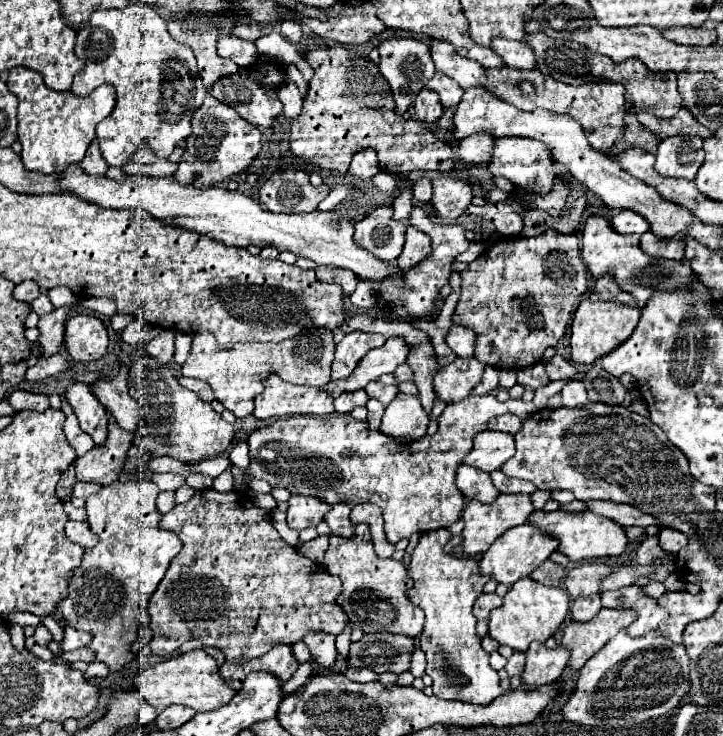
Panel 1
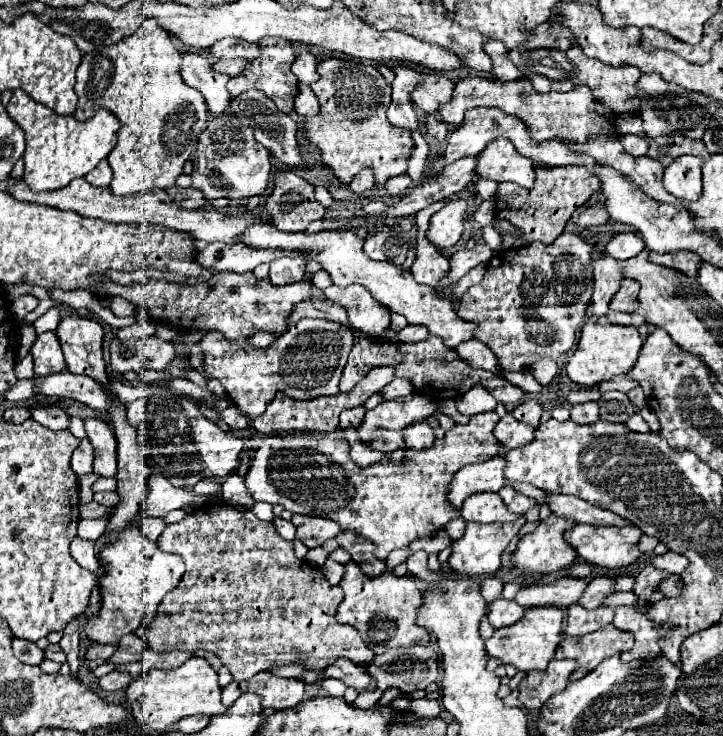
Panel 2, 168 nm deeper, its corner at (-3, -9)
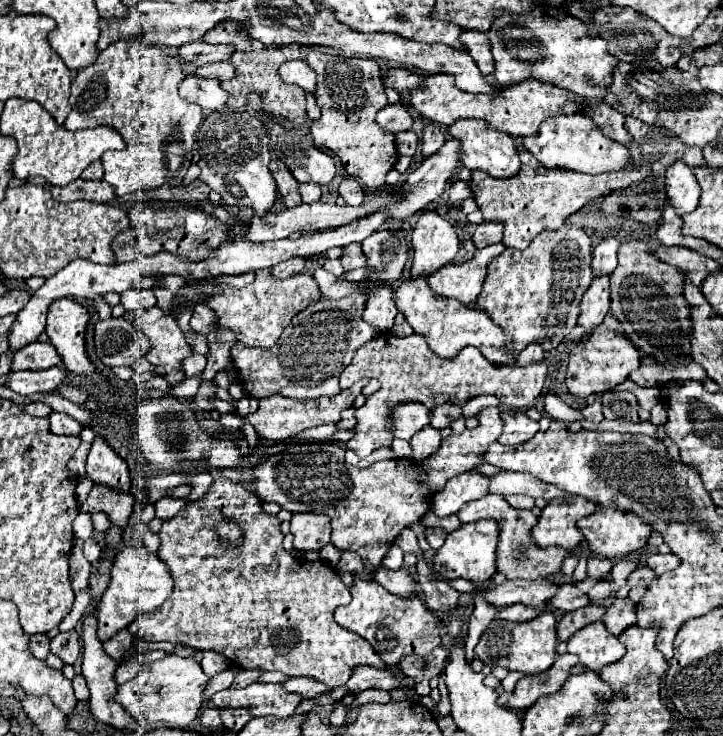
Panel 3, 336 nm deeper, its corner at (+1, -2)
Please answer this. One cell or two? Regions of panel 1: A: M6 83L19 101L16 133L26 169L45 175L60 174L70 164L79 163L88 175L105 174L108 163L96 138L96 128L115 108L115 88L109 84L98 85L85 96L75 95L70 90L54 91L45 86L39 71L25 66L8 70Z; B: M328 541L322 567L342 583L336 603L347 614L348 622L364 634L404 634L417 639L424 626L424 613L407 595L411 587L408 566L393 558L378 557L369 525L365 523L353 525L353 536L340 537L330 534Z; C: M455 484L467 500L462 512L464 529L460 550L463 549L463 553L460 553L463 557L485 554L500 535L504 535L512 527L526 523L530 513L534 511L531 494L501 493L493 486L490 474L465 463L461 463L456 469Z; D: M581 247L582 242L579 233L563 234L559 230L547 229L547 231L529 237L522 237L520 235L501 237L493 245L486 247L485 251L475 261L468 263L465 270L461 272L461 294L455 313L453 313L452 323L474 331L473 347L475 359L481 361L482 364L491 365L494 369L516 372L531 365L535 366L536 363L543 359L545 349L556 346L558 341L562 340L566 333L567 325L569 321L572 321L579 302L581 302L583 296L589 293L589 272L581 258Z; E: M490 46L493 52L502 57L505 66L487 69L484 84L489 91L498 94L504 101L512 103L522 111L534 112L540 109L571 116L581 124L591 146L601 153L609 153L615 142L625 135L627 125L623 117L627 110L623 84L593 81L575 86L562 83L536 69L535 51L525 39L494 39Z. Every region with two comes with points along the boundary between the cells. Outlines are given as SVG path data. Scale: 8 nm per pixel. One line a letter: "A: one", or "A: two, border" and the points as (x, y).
A: two, border (95, 137), (89, 143), (79, 163)
B: one
C: two, border (500, 492), (490, 502), (481, 502), (476, 498), (471, 498), (467, 501)
D: one
E: two, border (505, 66), (525, 69), (535, 68)

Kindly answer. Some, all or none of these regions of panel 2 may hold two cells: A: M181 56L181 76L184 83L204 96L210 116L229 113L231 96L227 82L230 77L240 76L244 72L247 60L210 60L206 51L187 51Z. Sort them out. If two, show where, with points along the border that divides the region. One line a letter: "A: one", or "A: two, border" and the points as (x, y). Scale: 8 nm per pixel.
A: two, border (212, 60), (210, 63), (211, 69), (224, 73), (229, 77)

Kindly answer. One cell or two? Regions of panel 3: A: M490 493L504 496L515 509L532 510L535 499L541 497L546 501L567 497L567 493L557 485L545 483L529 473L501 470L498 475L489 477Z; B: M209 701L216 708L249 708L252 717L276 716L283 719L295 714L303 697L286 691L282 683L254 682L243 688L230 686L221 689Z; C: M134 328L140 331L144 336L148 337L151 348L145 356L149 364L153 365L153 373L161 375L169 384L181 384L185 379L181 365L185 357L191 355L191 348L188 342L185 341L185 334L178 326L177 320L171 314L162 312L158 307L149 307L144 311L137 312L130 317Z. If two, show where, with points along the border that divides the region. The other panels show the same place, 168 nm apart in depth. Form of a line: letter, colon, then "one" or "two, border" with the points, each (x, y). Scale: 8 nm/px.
A: two, border (504, 496), (511, 493), (520, 493), (527, 494), (534, 499)
B: one
C: one

